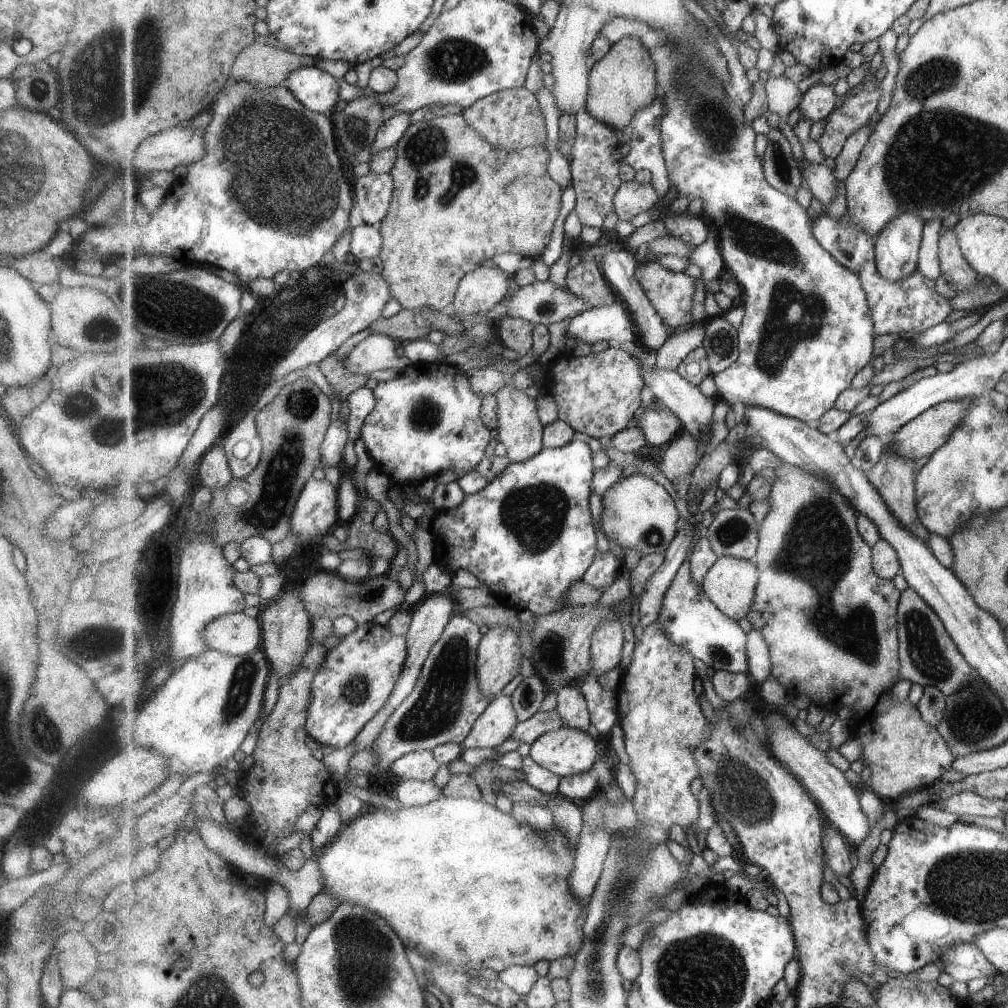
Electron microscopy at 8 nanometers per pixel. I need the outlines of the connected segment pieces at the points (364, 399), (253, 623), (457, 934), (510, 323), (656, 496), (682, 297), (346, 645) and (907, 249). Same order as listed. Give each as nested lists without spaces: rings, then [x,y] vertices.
[[[366,387],[351,392],[346,397],[346,401],[349,408],[348,420],[346,420],[347,432],[349,432],[349,438],[354,441],[360,437],[365,418],[375,410],[378,402],[374,389]]]
[[[242,612],[218,616],[202,630],[202,637],[211,649],[233,656],[252,653],[264,640],[260,620]]]
[[[439,797],[432,803],[418,807],[403,807],[397,812],[389,808],[375,808],[375,812],[363,814],[348,822],[336,839],[324,849],[314,852],[313,858],[320,864],[320,869],[324,874],[324,890],[329,891],[342,903],[355,903],[373,908],[393,928],[397,928],[397,934],[403,940],[409,940],[415,944],[421,952],[423,950],[433,950],[445,962],[453,961],[460,965],[465,965],[468,969],[481,970],[492,968],[498,973],[507,970],[509,967],[523,965],[524,967],[535,967],[537,963],[543,961],[550,962],[559,960],[564,956],[572,956],[584,947],[585,931],[584,926],[588,920],[589,903],[584,903],[572,889],[570,875],[576,868],[576,856],[578,855],[579,844],[574,845],[568,834],[557,827],[548,833],[539,832],[529,823],[522,823],[512,813],[501,812],[493,803],[489,803],[486,798],[479,800],[469,797]]]
[[[503,317],[495,326],[499,340],[506,347],[521,355],[530,352],[535,328],[532,322],[519,317]]]
[[[634,473],[618,480],[601,500],[603,510],[598,524],[607,540],[613,540],[623,549],[637,550],[642,556],[664,553],[680,529],[682,517],[675,500],[664,484],[645,473]]]
[[[651,258],[651,261],[639,263],[635,271],[635,278],[641,283],[645,294],[653,303],[655,310],[664,320],[664,323],[671,328],[687,329],[693,325],[691,312],[693,312],[693,298],[695,298],[695,280],[684,271],[672,272],[667,270],[663,264],[659,264],[659,258]]]
[[[384,623],[357,625],[357,628],[342,637],[337,648],[327,655],[324,668],[316,676],[312,690],[312,706],[308,712],[308,733],[320,746],[342,749],[352,744],[365,725],[385,706],[392,695],[396,682],[401,678],[408,659],[409,643],[406,636],[397,636]]]
[[[901,215],[880,232],[876,263],[885,280],[903,282],[918,270],[925,225],[915,215]]]

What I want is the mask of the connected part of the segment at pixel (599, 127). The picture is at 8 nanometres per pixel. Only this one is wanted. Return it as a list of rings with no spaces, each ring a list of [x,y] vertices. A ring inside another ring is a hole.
[[[587,108],[579,111],[576,119],[577,134],[571,145],[572,186],[577,196],[575,209],[579,211],[585,226],[601,229],[607,216],[616,212],[614,199],[625,183],[620,173],[624,160],[619,153],[621,138],[618,130],[597,120]]]

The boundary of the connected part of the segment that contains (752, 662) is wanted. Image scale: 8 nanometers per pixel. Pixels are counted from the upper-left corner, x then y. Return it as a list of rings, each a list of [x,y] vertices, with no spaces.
[[[757,628],[748,632],[748,665],[750,676],[761,684],[772,675],[772,656],[769,643]]]

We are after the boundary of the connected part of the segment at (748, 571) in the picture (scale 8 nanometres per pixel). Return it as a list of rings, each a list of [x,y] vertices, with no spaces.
[[[731,555],[719,557],[719,560],[707,572],[702,580],[705,592],[728,617],[733,617],[733,620],[741,620],[747,618],[749,612],[752,611],[752,606],[756,598],[756,588],[760,572],[754,560],[741,559]]]

